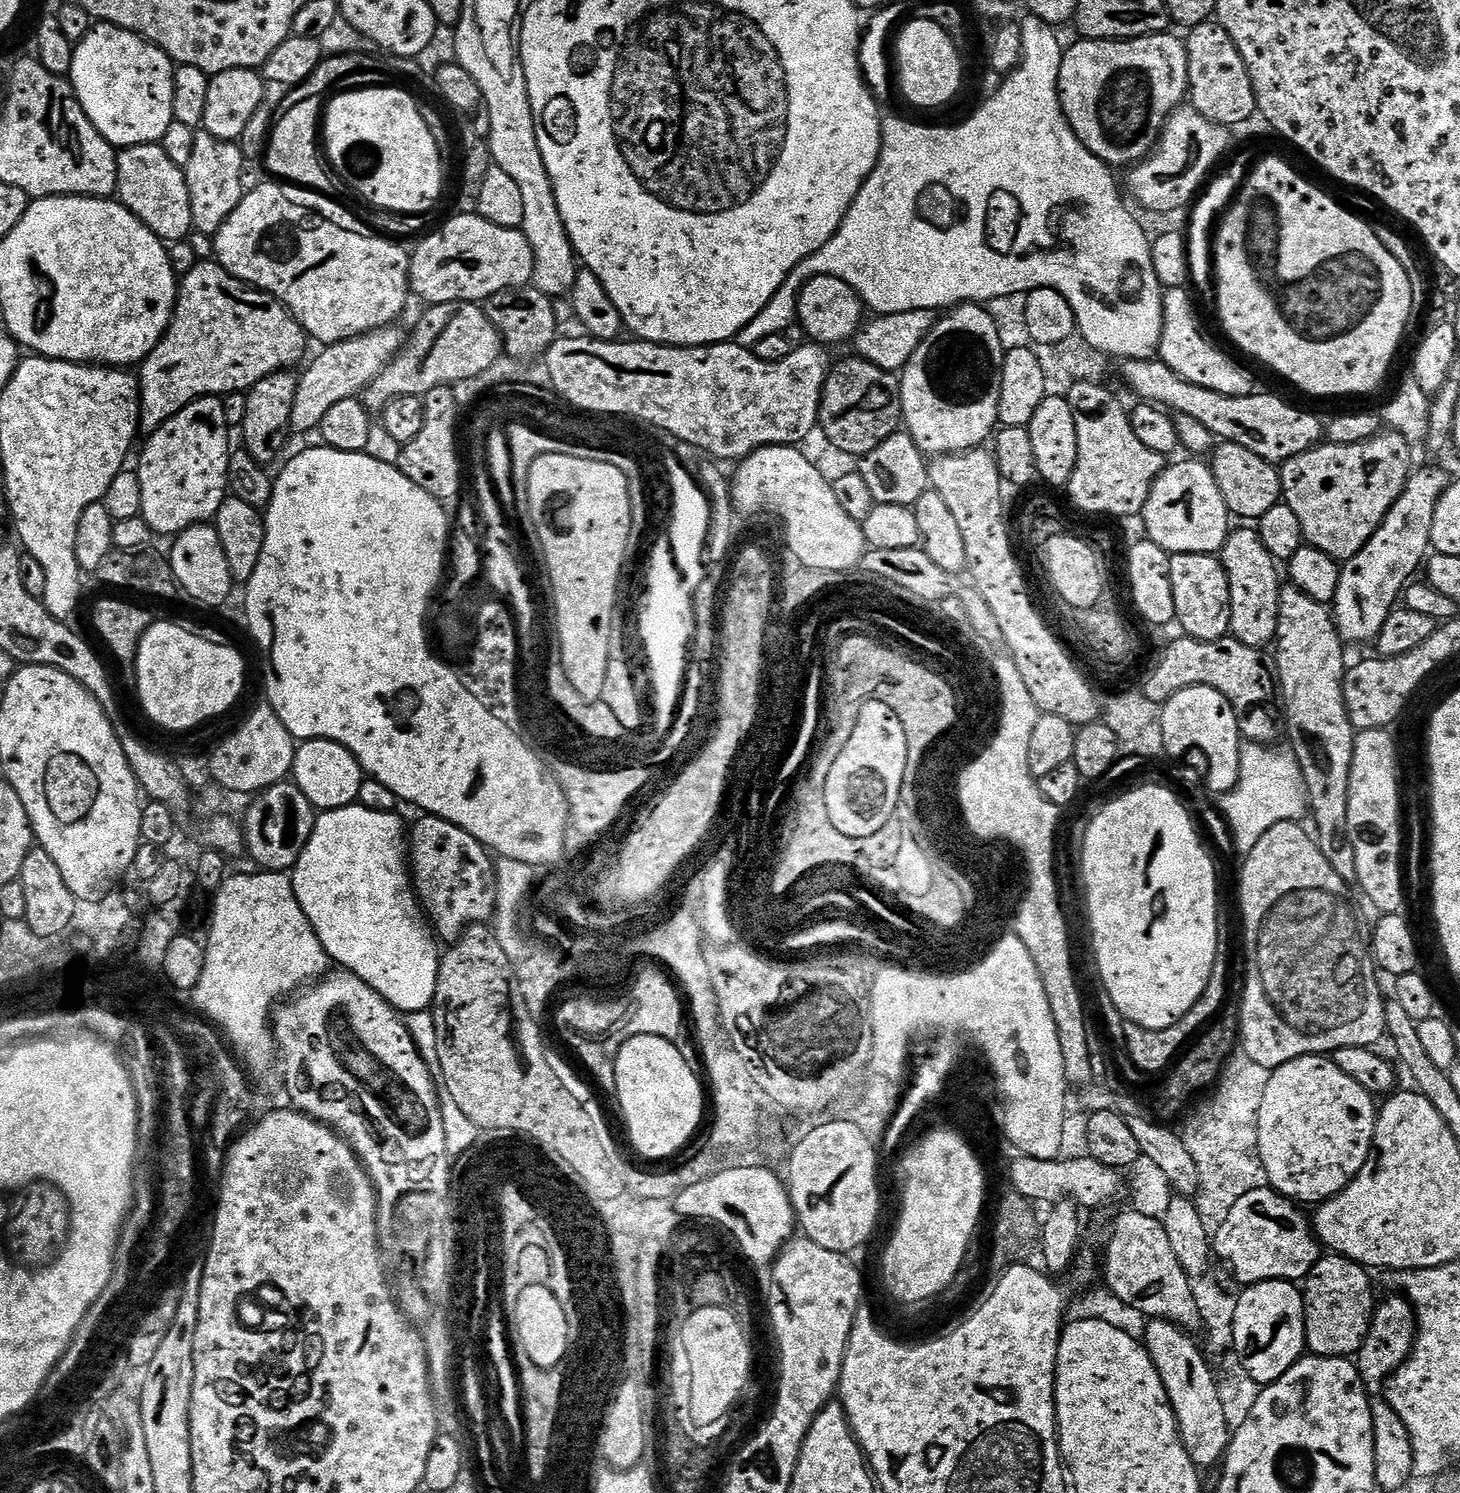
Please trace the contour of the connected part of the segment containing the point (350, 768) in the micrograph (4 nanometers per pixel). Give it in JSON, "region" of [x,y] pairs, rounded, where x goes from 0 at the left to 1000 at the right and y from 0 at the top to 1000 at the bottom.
{"region":[[[210,496],[203,500],[200,511],[199,522],[210,532],[214,541],[225,544],[229,541],[240,541],[246,537],[251,518],[244,506],[230,496]]]}

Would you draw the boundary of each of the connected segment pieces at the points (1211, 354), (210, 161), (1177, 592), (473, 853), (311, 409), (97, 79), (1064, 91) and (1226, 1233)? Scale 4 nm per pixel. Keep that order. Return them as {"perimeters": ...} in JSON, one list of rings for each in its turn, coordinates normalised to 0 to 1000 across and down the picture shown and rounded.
{"perimeters":[[[[813,192],[801,193],[797,196],[797,218],[793,234],[794,240],[804,251],[818,259],[832,261],[840,265],[856,265],[861,262],[860,255],[849,244],[846,244],[836,233],[827,228],[826,223],[819,215],[819,206],[816,204],[816,198]]],[[[135,88],[133,92],[133,104],[129,112],[126,113],[126,119],[129,120],[130,127],[130,141],[132,141],[132,153],[142,159],[147,159],[148,155],[158,146],[158,143],[167,132],[168,124],[164,120],[167,118],[168,108],[164,96],[158,94],[150,94],[143,88]]],[[[826,370],[805,371],[801,374],[800,381],[801,382],[801,392],[804,395],[805,417],[811,420],[810,425],[823,429],[834,429],[840,427],[842,423],[842,390],[838,377],[832,372]]],[[[299,547],[287,548],[281,555],[281,586],[298,626],[302,630],[312,631],[321,620],[331,620],[339,614],[340,579],[335,569],[319,556]]],[[[274,218],[257,220],[255,222],[249,222],[239,228],[220,232],[216,242],[204,252],[204,264],[201,264],[199,289],[214,289],[218,287],[223,277],[232,269],[246,266],[249,261],[253,259],[256,253],[264,248],[264,245],[277,233],[278,222]]],[[[66,15],[61,18],[60,21],[55,27],[51,27],[49,33],[49,48],[48,49],[48,56],[51,63],[53,66],[53,68],[56,71],[56,74],[59,74],[59,79],[62,79],[62,82],[64,82],[64,84],[67,87],[67,90],[70,90],[70,92],[73,92],[73,95],[75,95],[77,99],[84,100],[86,99],[91,99],[95,96],[109,96],[110,92],[114,90],[114,84],[118,83],[118,72],[119,71],[119,42],[112,35],[110,32],[107,31],[99,25],[93,23],[92,21],[88,21],[86,19],[82,19],[73,15]]],[[[803,23],[780,24],[776,27],[744,27],[740,25],[737,30],[729,32],[727,47],[726,48],[726,70],[729,74],[729,78],[732,80],[732,84],[734,85],[737,92],[757,110],[775,111],[783,107],[792,98],[792,94],[794,94],[795,88],[797,88],[797,83],[800,81],[800,78],[812,69],[814,63],[814,33],[809,25],[808,27],[807,25]]],[[[871,794],[860,795],[851,799],[845,808],[839,811],[835,818],[836,823],[832,825],[832,839],[834,842],[841,844],[844,852],[850,857],[850,861],[864,860],[868,857],[892,858],[899,853],[899,849],[904,845],[905,834],[901,829],[899,820],[890,812],[886,804]]]]}

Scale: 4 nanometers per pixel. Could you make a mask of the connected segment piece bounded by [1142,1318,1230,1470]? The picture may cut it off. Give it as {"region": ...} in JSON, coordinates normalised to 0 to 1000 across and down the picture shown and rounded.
{"region":[[[789,883],[786,885],[782,900],[786,904],[786,909],[790,912],[793,920],[797,926],[797,930],[800,934],[801,939],[805,948],[805,954],[808,956],[808,962],[812,969],[812,974],[815,974],[819,983],[827,985],[836,980],[838,973],[841,971],[842,957],[840,952],[840,947],[837,944],[837,936],[834,936],[834,922],[830,920],[826,909],[822,906],[822,903],[816,898],[814,893],[809,889],[808,887],[803,887],[801,884]]]}

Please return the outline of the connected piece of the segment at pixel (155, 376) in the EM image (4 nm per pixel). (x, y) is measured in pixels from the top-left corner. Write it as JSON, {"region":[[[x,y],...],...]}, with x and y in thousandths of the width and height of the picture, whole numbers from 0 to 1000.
{"region":[[[136,175],[129,182],[122,190],[122,198],[121,200],[121,206],[118,209],[118,215],[115,217],[115,220],[112,222],[112,226],[108,229],[101,239],[97,242],[95,246],[95,254],[96,255],[96,283],[95,289],[99,291],[103,291],[109,288],[116,280],[119,280],[119,277],[122,277],[129,271],[141,265],[147,265],[149,267],[155,266],[155,263],[169,263],[170,261],[173,260],[177,256],[179,256],[179,253],[182,253],[185,251],[192,248],[200,248],[203,245],[203,243],[208,238],[208,235],[212,231],[212,226],[209,222],[203,214],[199,212],[197,207],[195,206],[192,202],[188,201],[182,196],[178,195],[177,193],[172,192],[166,188],[162,188],[158,182],[155,182],[151,177],[147,175]]]}

